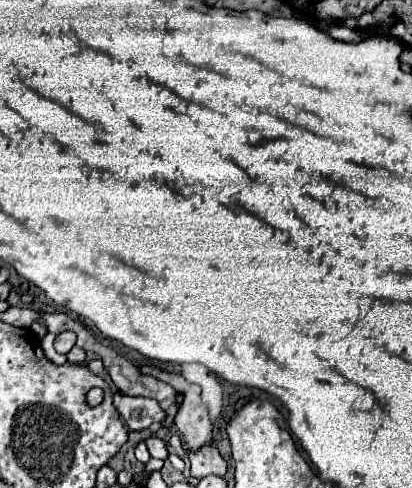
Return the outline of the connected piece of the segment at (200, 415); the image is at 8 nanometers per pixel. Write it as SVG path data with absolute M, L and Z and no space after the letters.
M148 365L140 367L140 371L160 377L162 381L170 383L176 391L184 393L184 401L176 413L174 427L184 439L188 451L196 453L204 445L210 445L212 443L212 423L208 419L208 407L204 405L200 397L200 387L186 381L180 373L166 373L166 371L148 367Z

